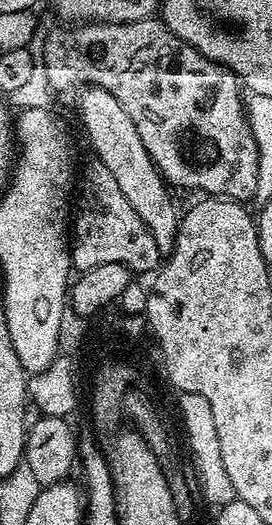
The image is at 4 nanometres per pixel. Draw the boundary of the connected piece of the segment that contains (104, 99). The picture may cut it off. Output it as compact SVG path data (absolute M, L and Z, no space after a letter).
M85 86L80 89L77 98L77 112L94 150L93 154L115 176L119 190L155 239L158 253L168 255L174 248L175 238L178 236L179 208L177 212L170 194L172 191L150 158L135 122L127 114L127 110L119 106L119 98L115 98L115 94L107 94L107 90Z

